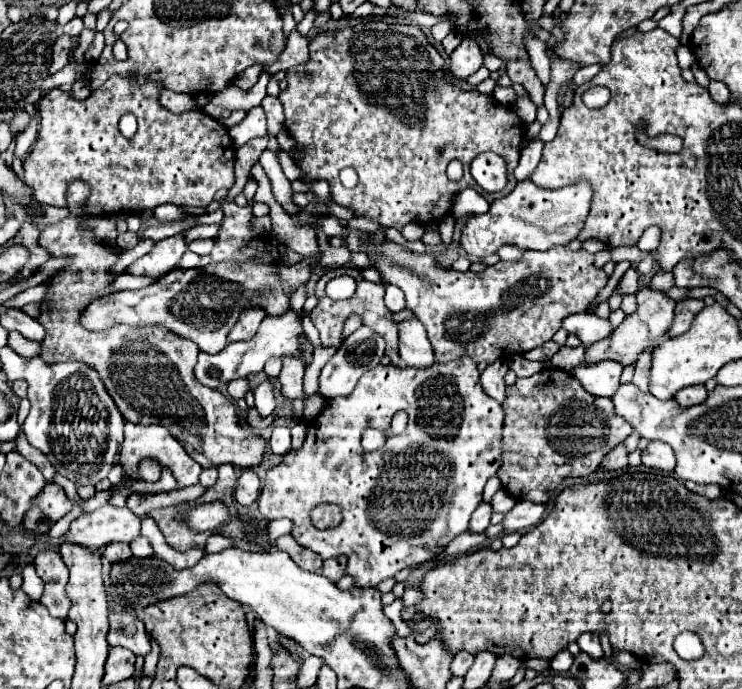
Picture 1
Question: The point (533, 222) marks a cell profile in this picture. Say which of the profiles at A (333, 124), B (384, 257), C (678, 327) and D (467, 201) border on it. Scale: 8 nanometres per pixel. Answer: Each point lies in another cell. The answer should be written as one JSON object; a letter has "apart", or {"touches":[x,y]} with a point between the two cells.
{"A":{"touches":[504,195]},"B":{"touches":[544,250]},"C":"apart","D":{"touches":[480,214]}}

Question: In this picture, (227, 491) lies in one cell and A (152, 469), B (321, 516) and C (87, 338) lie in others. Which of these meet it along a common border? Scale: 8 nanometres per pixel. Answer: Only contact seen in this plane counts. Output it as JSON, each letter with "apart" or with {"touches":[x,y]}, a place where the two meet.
{"A":"apart","B":"apart","C":{"touches":[229,464]}}

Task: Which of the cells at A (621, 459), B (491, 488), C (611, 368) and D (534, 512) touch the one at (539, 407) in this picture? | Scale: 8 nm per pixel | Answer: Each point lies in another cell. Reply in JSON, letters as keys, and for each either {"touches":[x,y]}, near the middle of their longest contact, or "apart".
{"A":{"touches":[608,452]},"B":{"touches":[499,481]},"C":{"touches":[585,389]},"D":{"touches":[530,500]}}

